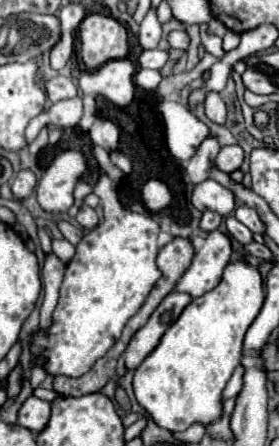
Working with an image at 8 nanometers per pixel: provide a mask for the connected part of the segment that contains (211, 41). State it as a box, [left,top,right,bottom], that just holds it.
[201,25,225,59]

